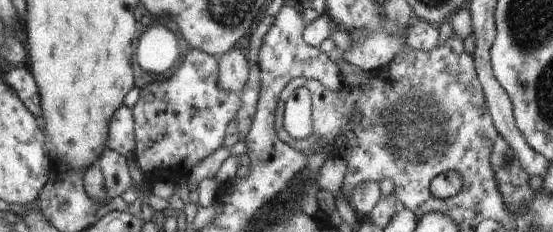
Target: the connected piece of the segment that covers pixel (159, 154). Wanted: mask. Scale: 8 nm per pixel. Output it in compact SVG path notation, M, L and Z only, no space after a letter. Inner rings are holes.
M190 48L184 61L169 79L154 81L139 89L139 98L132 108L135 148L133 155L143 173L145 182L150 184L162 179L176 185L180 179L187 179L196 163L212 155L222 147L226 137L226 127L235 118L241 106L239 95L225 90L219 84L218 58L196 48Z

